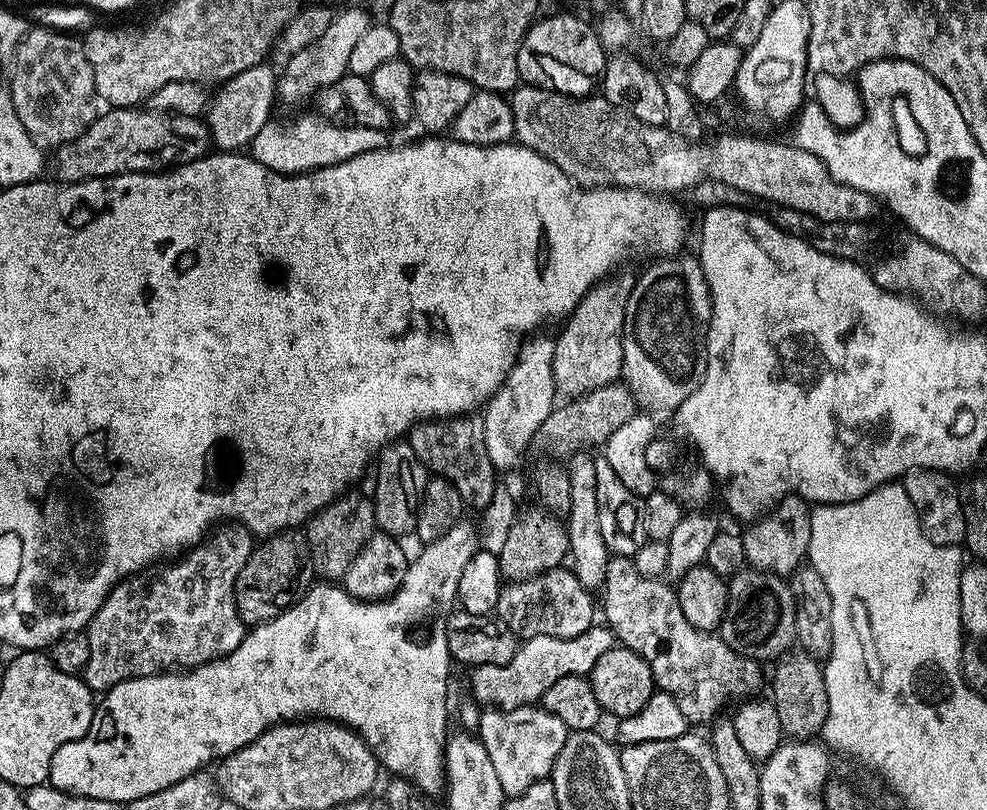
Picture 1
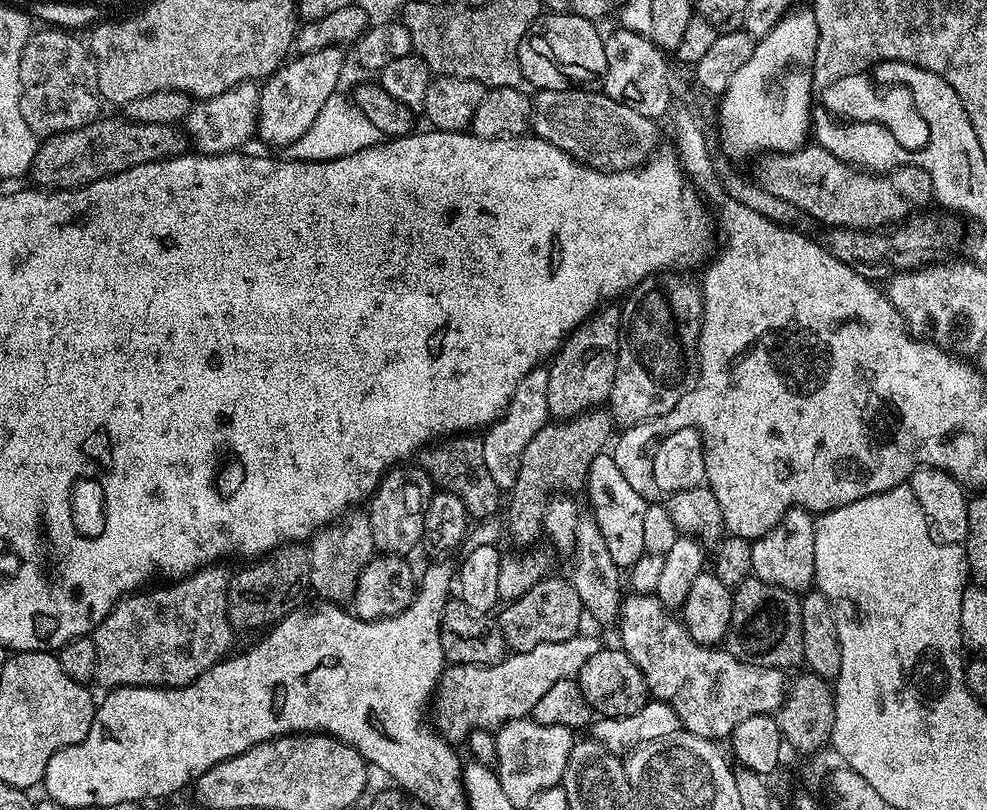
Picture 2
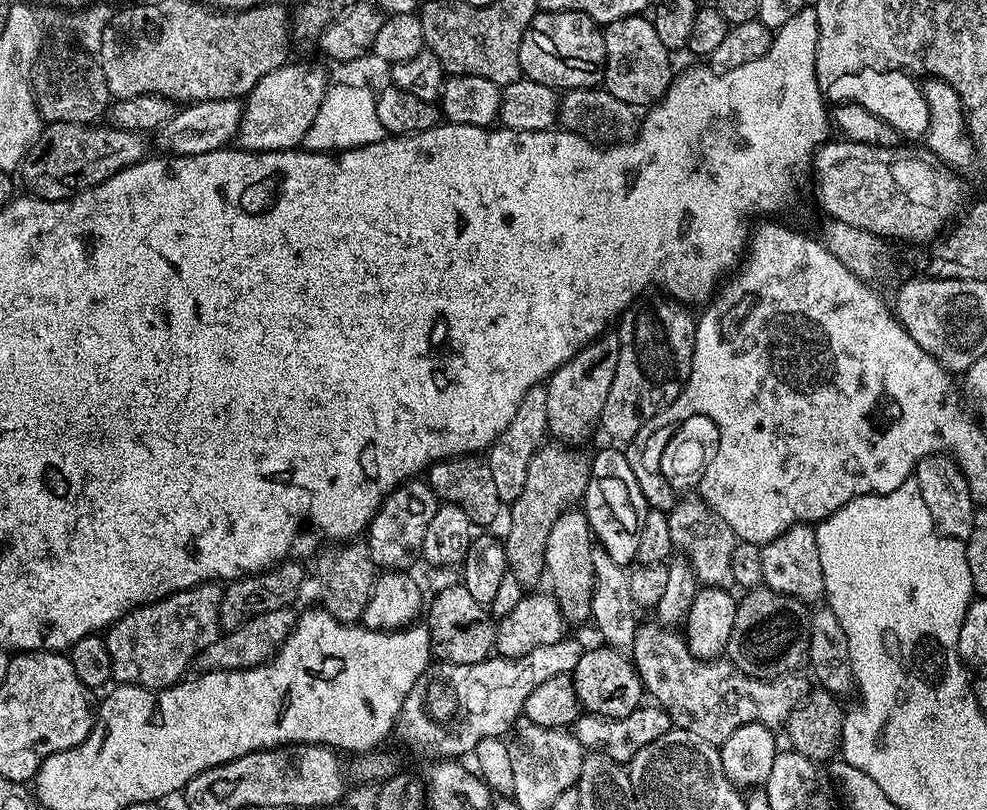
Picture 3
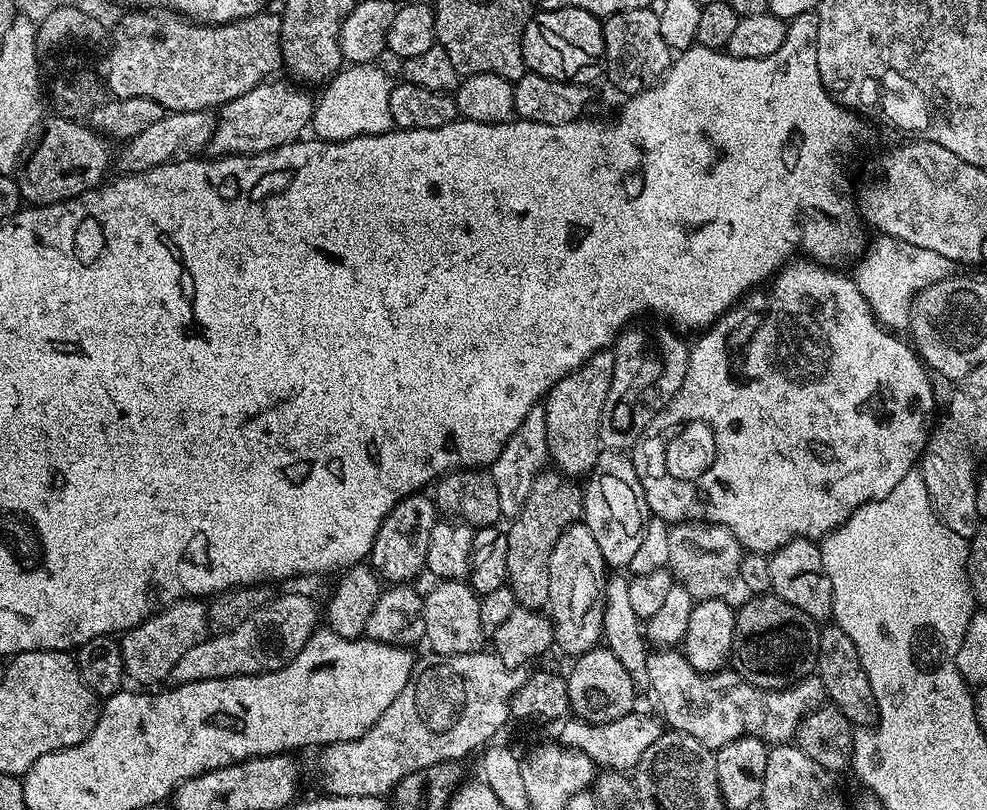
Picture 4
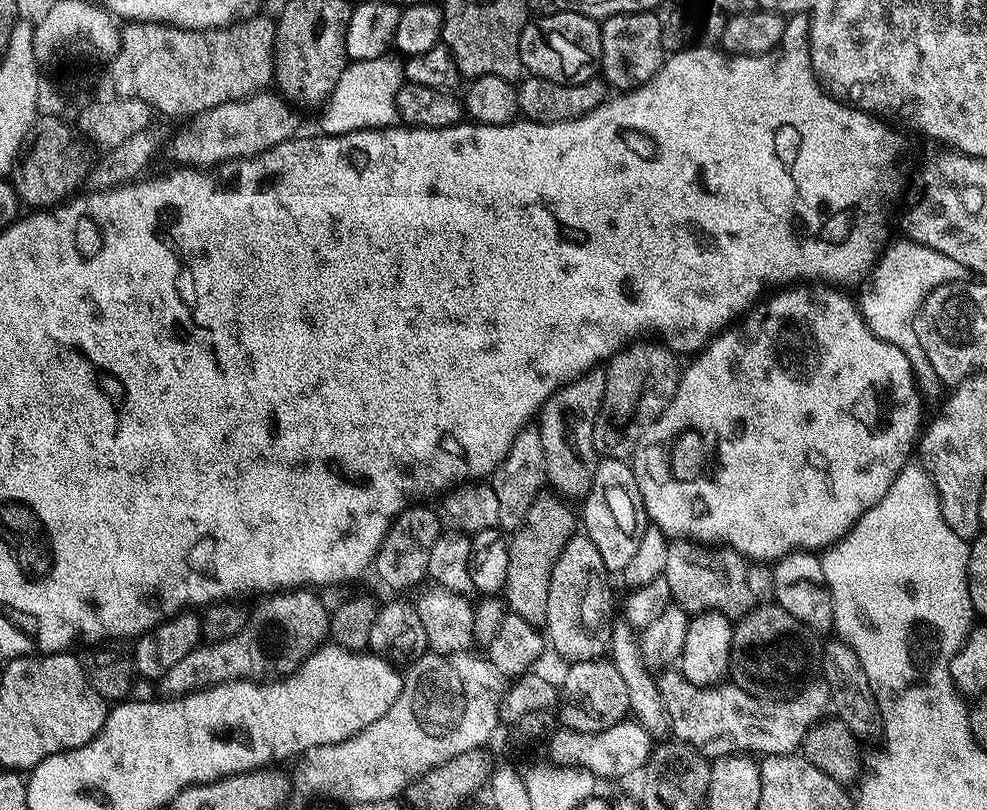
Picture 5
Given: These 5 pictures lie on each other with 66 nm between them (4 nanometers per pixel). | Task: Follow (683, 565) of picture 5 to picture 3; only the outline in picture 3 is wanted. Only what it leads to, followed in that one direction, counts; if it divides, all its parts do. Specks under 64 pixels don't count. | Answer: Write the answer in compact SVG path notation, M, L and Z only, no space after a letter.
M699 495L685 496L688 496L685 500L677 499L672 507L667 509L673 549L681 557L687 558L701 585L731 589L733 583L730 574L730 554L734 554L734 546L738 542L732 533L732 527L706 501L701 500Z

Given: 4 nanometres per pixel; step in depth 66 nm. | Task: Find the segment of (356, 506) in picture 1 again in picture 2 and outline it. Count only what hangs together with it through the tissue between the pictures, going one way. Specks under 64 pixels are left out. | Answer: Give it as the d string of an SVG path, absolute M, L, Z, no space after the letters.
M349 510L343 516L332 521L331 524L320 529L315 536L311 537L307 545L310 554L310 588L317 592L319 599L324 602L331 602L341 606L347 605L356 593L358 578L364 567L371 562L374 553L377 551L374 542L374 534L370 530L367 511Z

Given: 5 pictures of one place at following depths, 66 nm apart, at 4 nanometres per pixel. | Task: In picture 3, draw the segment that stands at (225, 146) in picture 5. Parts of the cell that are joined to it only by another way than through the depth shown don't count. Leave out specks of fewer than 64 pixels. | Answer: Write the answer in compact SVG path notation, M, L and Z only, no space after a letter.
M285 62L278 70L270 70L252 87L243 101L244 113L236 131L239 147L245 152L283 152L304 144L304 136L314 126L318 106L328 93L330 79L316 64Z

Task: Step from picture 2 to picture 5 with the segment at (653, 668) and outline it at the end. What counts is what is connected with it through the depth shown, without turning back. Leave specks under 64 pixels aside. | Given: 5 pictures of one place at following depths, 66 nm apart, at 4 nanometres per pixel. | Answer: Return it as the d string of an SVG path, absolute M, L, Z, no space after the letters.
M664 670L656 676L658 694L662 694L662 706L666 706L668 727L675 739L694 746L703 756L734 756L740 754L759 754L761 757L778 754L793 755L803 745L806 734L814 725L829 715L832 695L823 679L816 678L804 685L799 692L787 698L755 696L742 690L737 684L721 682L707 684L705 688L690 682L679 670Z

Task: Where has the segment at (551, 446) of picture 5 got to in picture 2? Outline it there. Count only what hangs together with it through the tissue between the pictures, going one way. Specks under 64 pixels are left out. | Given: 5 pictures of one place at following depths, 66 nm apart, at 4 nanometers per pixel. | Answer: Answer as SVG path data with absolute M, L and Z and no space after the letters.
M601 306L581 322L579 328L573 330L551 361L546 386L549 413L556 418L567 418L603 405L600 403L603 400L605 403L612 395L614 374L618 370L619 349L620 308Z

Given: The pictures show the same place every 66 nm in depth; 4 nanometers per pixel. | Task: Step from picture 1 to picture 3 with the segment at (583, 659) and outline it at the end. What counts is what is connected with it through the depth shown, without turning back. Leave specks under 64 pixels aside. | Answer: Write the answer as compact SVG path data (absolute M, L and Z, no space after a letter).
M565 638L554 642L554 646L538 646L538 650L530 650L522 658L506 659L496 654L482 662L473 664L449 664L436 662L424 675L414 682L410 694L406 694L406 702L402 702L400 718L396 722L395 735L404 739L408 748L421 752L431 758L464 758L472 754L482 738L491 736L503 737L504 731L517 719L521 719L526 698L537 686L542 686L546 678L554 678L554 674L570 674L578 666L578 658L582 645L576 640Z

